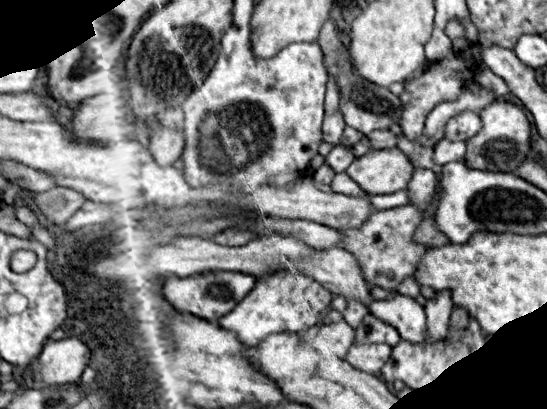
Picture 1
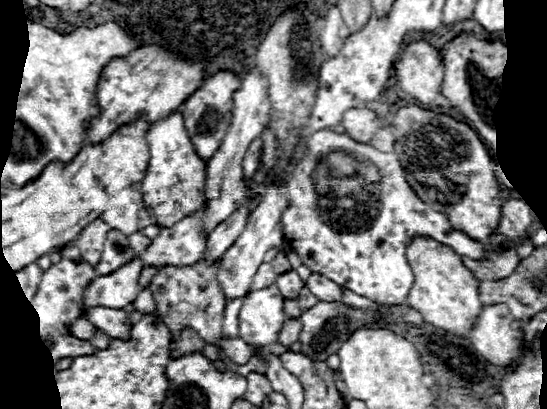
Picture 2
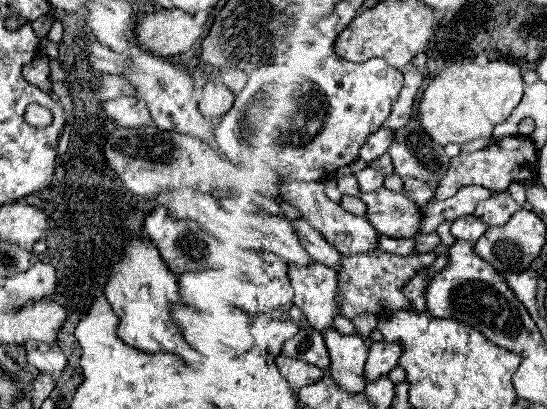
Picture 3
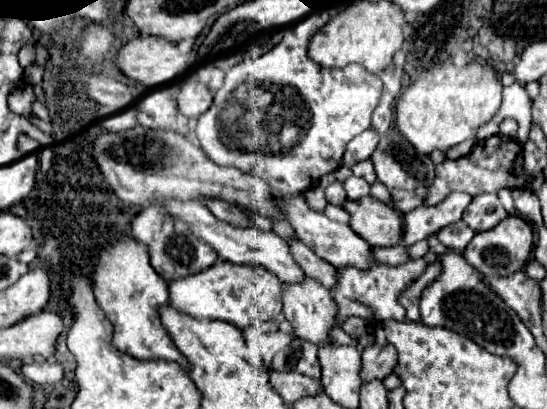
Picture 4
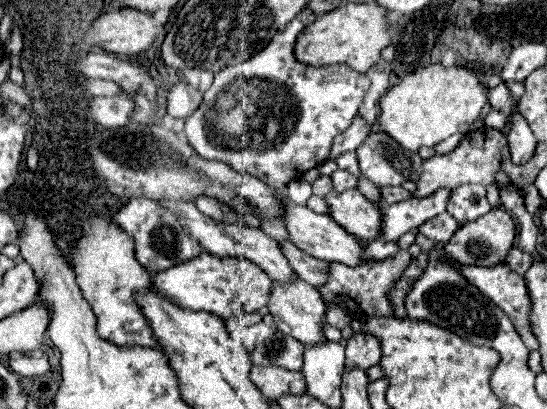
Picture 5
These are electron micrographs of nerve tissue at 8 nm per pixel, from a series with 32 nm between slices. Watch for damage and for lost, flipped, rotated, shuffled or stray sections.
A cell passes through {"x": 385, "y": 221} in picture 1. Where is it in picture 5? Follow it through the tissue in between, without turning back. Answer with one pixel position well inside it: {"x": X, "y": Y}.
{"x": 362, "y": 290}

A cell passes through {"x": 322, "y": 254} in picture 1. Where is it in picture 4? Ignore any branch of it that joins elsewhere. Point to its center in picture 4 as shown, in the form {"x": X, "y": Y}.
{"x": 307, "y": 305}

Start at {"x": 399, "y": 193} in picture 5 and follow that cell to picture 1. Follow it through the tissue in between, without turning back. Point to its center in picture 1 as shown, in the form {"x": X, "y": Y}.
{"x": 378, "y": 141}

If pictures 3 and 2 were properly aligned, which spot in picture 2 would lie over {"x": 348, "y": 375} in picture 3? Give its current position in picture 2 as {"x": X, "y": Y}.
{"x": 95, "y": 293}

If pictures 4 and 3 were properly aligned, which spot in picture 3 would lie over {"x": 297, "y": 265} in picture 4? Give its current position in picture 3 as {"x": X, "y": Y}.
{"x": 310, "y": 254}

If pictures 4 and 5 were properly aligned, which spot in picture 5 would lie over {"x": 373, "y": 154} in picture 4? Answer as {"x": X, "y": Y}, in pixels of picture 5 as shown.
{"x": 359, "y": 148}

